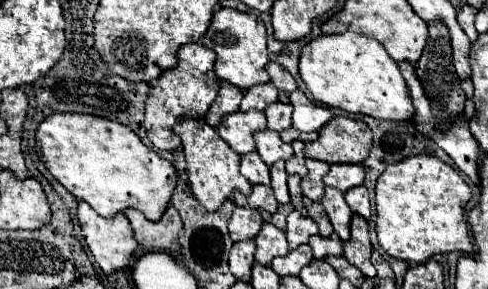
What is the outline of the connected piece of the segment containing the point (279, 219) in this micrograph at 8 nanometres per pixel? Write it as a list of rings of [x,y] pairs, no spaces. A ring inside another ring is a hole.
[[[287,204],[287,206],[279,206],[279,210],[275,212],[275,214],[269,214],[269,212],[265,212],[265,210],[261,210],[261,214],[263,214],[263,220],[265,222],[271,222],[271,224],[275,224],[277,228],[281,228],[281,230],[285,230],[285,220],[287,220],[287,214],[293,210],[293,204]]]

